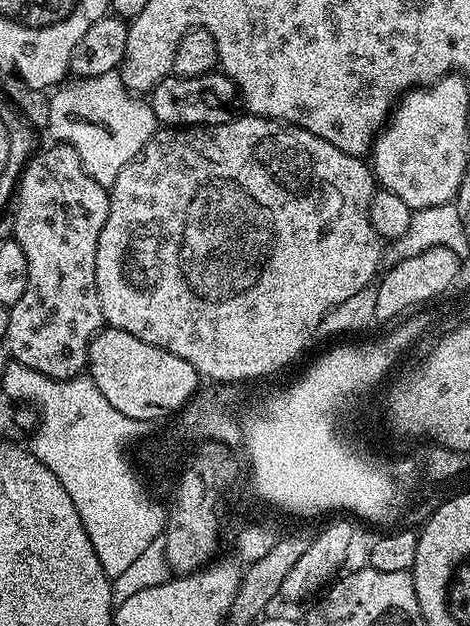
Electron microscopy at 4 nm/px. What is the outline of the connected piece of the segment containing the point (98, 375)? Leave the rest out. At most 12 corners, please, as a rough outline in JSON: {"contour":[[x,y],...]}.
{"contour":[[112,326],[88,375],[139,421],[173,416],[200,388],[188,361]]}

